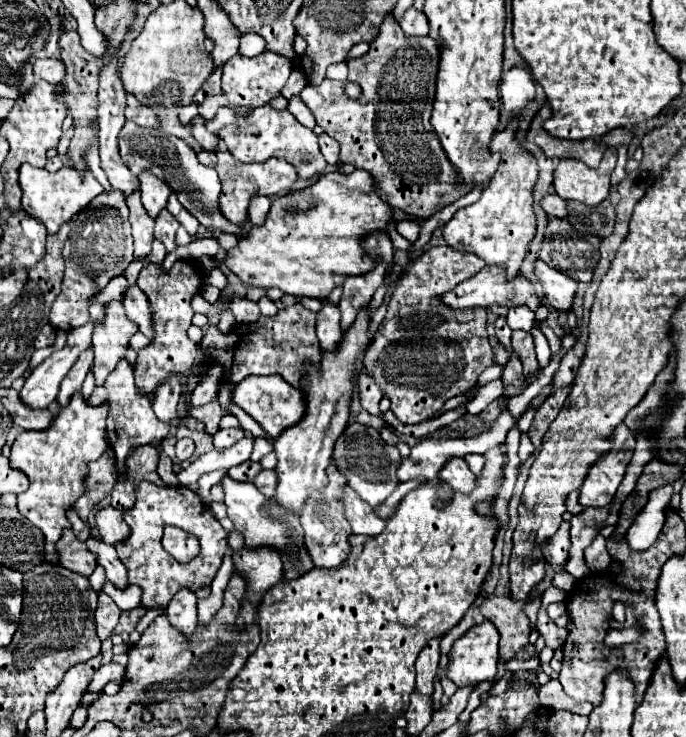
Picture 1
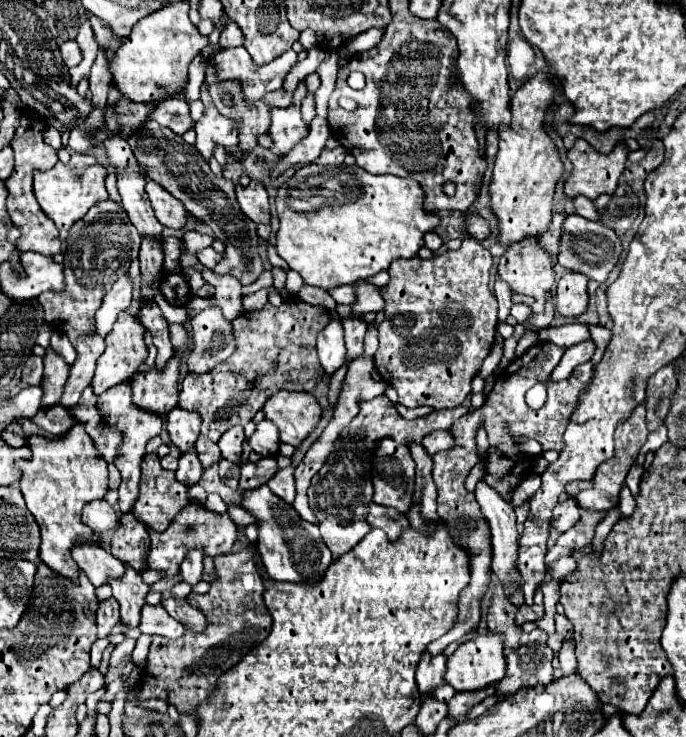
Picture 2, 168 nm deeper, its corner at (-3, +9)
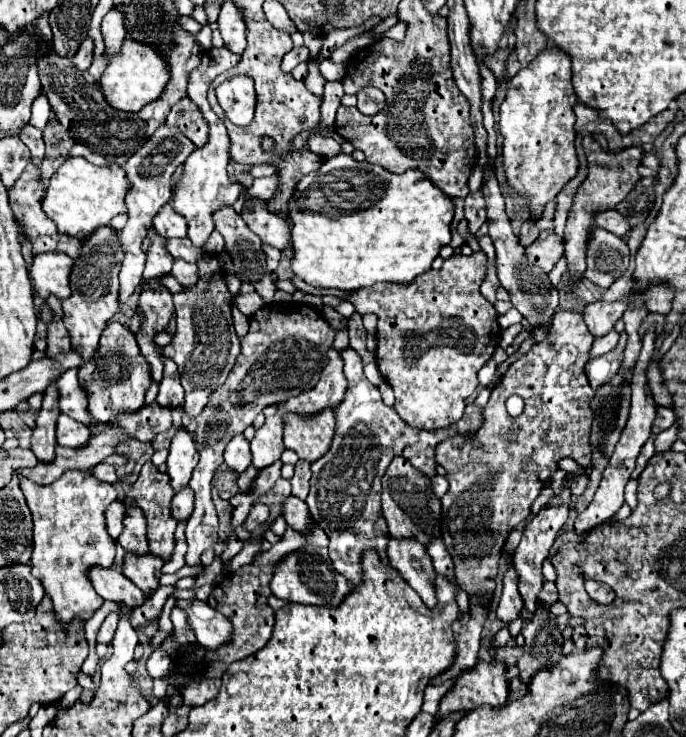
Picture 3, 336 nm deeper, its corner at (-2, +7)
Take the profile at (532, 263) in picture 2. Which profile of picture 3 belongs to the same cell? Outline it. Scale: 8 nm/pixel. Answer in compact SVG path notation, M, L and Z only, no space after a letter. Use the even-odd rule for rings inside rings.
M543 230L539 238L525 250L529 262L543 268L543 272L551 272L563 256L563 240L555 234L555 230Z

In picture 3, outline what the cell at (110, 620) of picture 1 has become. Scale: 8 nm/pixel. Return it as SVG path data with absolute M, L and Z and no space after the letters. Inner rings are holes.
M115 612L109 614L109 616L105 618L105 622L101 624L101 628L99 628L97 642L101 642L101 644L111 644L113 634L115 634L115 630L117 630L117 624L119 624L119 616L117 616Z

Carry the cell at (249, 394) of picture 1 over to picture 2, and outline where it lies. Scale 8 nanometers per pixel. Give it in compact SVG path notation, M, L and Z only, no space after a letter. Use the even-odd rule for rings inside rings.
M280 390L266 400L262 412L266 420L278 426L280 440L298 448L300 442L316 428L322 408L308 392Z

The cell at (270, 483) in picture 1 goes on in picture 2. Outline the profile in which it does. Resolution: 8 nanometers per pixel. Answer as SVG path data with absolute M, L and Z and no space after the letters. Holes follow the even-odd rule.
M294 466L280 468L276 472L276 476L272 476L272 480L268 480L268 488L276 496L280 496L282 500L288 500L288 504L292 504L294 496L296 496L296 488L294 488Z

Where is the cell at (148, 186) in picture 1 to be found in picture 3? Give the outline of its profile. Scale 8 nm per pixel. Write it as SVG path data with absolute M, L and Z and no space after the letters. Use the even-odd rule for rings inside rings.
M167 204L155 218L153 228L163 238L185 238L187 236L187 222L183 222L183 216L175 214L171 204Z

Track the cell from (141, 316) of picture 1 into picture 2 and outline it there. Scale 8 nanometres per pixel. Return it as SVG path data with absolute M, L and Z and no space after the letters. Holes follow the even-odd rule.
M156 302L144 304L144 308L140 308L140 312L138 312L138 320L146 326L146 330L152 332L154 346L158 348L156 366L162 368L168 362L168 358L172 356L172 344L168 338L168 322L162 316L162 310L158 308Z

